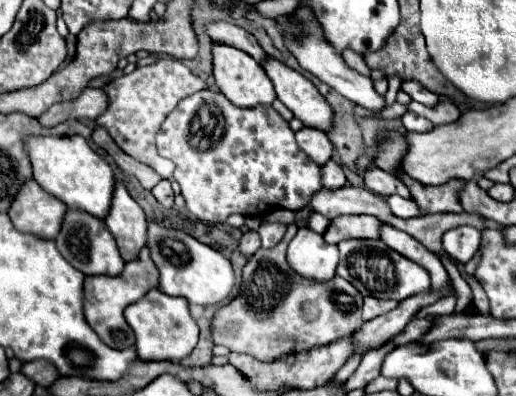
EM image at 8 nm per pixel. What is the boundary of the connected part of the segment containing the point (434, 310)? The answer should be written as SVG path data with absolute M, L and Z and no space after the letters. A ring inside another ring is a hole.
M453 292L453 298L439 298L435 304L425 306L417 312L417 318L427 318L427 316L443 316L443 314L451 314L455 310L455 302L457 302L457 292Z

